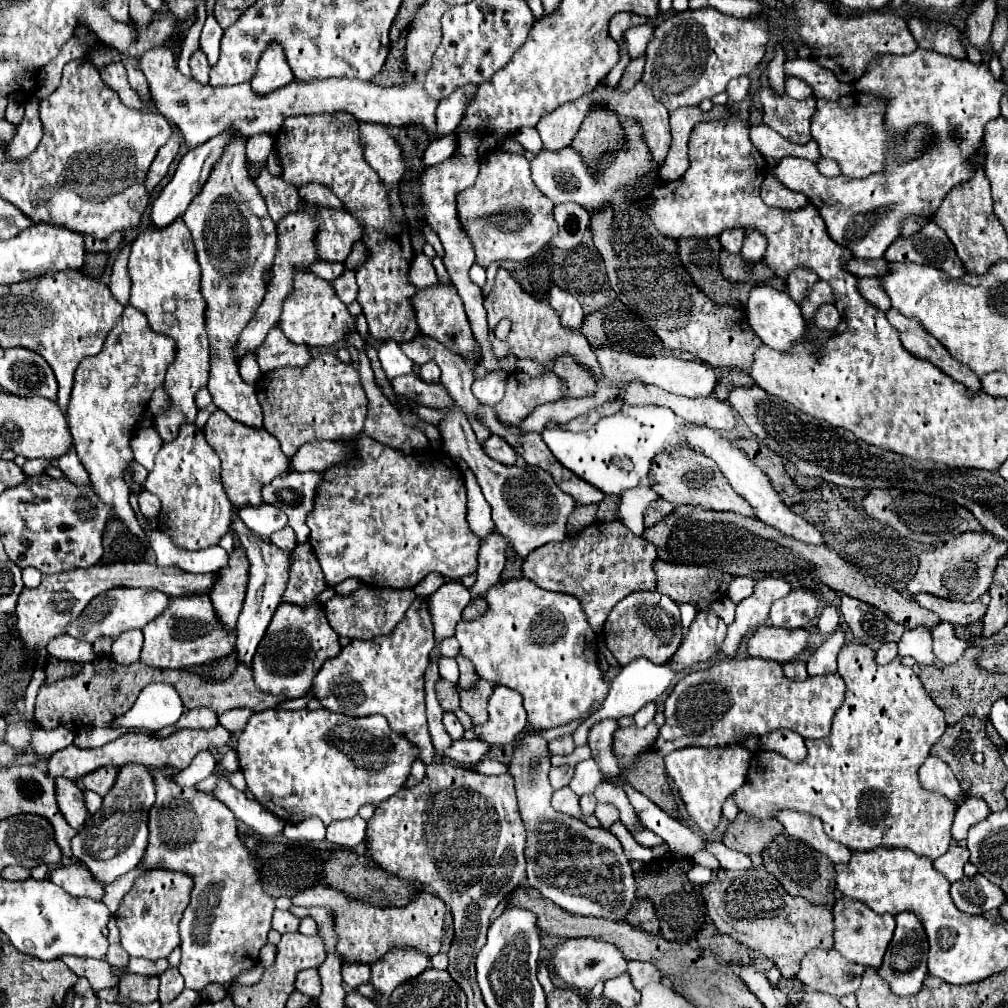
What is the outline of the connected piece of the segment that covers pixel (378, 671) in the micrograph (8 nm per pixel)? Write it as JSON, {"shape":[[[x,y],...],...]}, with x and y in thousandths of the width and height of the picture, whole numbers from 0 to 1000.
{"shape":[[[413,593],[401,613],[395,617],[389,629],[383,629],[373,635],[349,635],[339,649],[321,657],[317,667],[312,673],[310,688],[319,696],[319,700],[327,706],[341,706],[345,710],[367,710],[379,708],[383,710],[387,722],[393,728],[401,728],[405,736],[409,736],[417,744],[417,754],[421,758],[431,756],[431,740],[429,730],[425,728],[425,714],[423,714],[423,696],[421,696],[421,665],[427,659],[427,647],[431,643],[431,627],[425,609],[423,593]]]}

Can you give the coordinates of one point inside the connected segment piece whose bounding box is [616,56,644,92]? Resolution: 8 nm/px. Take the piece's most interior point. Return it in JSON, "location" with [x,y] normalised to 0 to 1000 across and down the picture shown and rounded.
{"location":[627,73]}

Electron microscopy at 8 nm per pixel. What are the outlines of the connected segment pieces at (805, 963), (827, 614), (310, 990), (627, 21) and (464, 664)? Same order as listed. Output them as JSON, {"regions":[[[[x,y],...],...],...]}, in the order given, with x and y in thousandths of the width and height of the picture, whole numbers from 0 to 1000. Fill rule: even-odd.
{"regions":[[[[804,942],[794,956],[792,972],[806,982],[825,988],[847,986],[853,978],[857,958],[845,956],[829,942]]],[[[819,601],[819,603],[815,605],[813,613],[812,613],[812,627],[813,627],[813,629],[817,629],[817,631],[827,629],[827,627],[829,627],[829,623],[831,623],[831,615],[833,615],[833,613],[831,613],[829,603]]],[[[306,960],[300,962],[294,970],[294,982],[298,982],[300,986],[308,988],[308,990],[315,990],[317,988],[317,966],[313,960]]],[[[615,12],[615,14],[609,14],[607,20],[605,20],[605,36],[617,44],[617,34],[627,28],[627,26],[635,26],[643,22],[643,18],[635,16],[635,14],[627,14],[627,12]]],[[[458,649],[452,651],[452,657],[456,661],[456,675],[454,675],[454,683],[458,685],[466,685],[468,679],[472,679],[476,675],[476,671],[472,671],[472,665],[468,661],[468,657],[464,657],[464,653],[460,653]]]]}

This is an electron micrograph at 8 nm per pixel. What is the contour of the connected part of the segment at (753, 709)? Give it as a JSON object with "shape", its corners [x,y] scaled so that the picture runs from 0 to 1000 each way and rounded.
{"shape":[[[756,653],[716,655],[712,659],[702,661],[700,665],[690,665],[690,667],[681,669],[671,679],[671,683],[659,696],[661,716],[655,722],[655,728],[653,728],[651,736],[647,738],[647,742],[651,748],[663,750],[669,744],[677,744],[681,740],[698,740],[698,742],[720,740],[720,738],[730,738],[740,728],[758,730],[772,722],[788,724],[796,732],[817,732],[823,728],[825,712],[837,696],[837,685],[839,685],[839,681],[837,681],[837,675],[833,673],[833,669],[804,671],[798,677],[788,677],[788,675],[782,675],[776,667],[776,661],[766,655],[762,655],[762,657],[758,657]]]}

